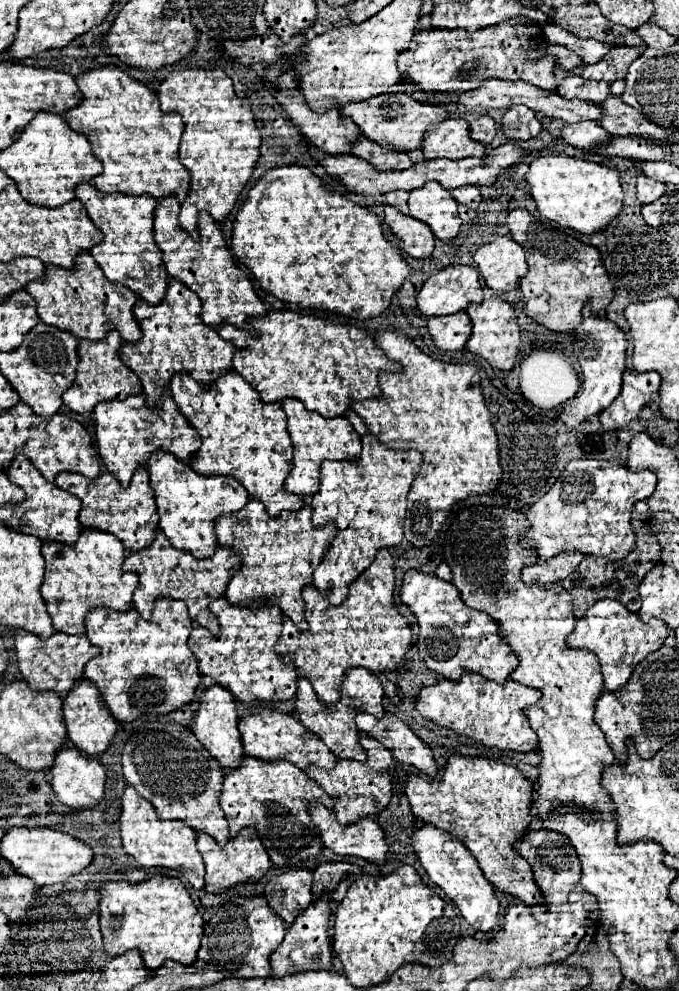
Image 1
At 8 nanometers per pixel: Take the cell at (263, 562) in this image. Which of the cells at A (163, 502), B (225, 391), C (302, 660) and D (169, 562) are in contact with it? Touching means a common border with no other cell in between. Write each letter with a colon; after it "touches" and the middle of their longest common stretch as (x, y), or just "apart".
A: touches (226, 514)
B: touches (281, 511)
C: touches (304, 612)
D: touches (237, 563)

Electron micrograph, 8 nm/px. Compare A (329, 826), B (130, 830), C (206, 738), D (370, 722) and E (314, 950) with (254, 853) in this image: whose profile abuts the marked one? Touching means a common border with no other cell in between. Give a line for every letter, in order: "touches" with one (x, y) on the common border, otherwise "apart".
A: apart
B: touches (201, 858)
C: apart
D: apart
E: apart

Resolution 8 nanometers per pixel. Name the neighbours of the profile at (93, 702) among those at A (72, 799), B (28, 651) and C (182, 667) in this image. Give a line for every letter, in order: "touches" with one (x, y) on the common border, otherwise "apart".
A: touches (83, 751)
B: touches (71, 687)
C: touches (103, 698)

